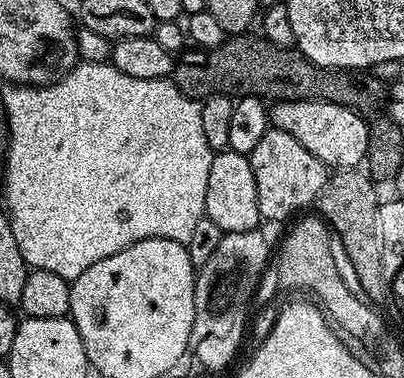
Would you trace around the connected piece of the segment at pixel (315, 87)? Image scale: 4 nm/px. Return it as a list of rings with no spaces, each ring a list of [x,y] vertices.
[[[251,35],[224,39],[215,48],[184,51],[174,61],[173,82],[189,99],[200,102],[211,96],[258,96],[264,102],[316,100],[356,110],[382,102],[383,84],[370,71],[317,66],[295,48],[273,46],[262,35]]]

